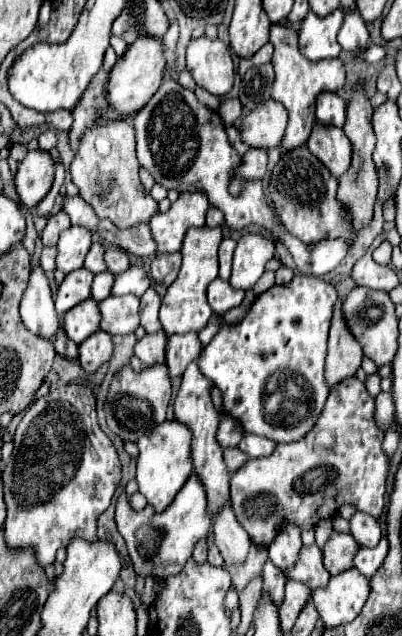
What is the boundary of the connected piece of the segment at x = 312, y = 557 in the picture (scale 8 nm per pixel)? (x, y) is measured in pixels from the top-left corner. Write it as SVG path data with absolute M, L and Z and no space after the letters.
M303 545L295 565L291 569L287 569L285 575L289 579L305 583L309 589L323 587L325 581L329 581L329 577L331 577L321 563L321 549L317 545L309 545L309 547Z

